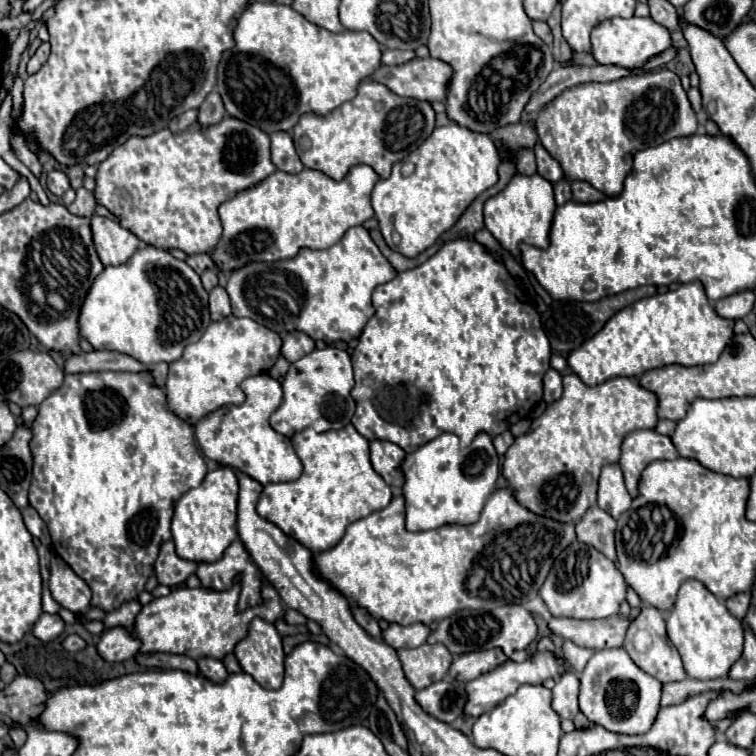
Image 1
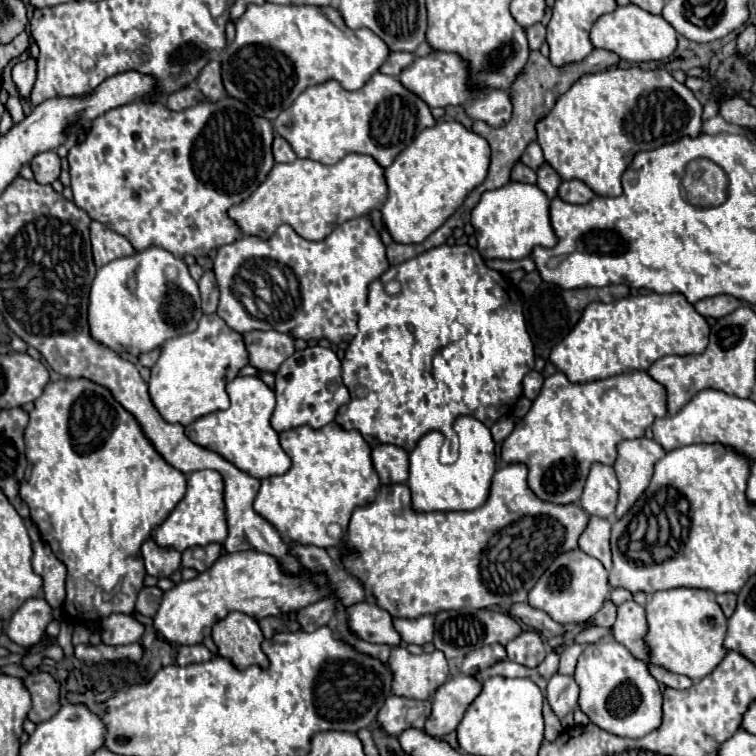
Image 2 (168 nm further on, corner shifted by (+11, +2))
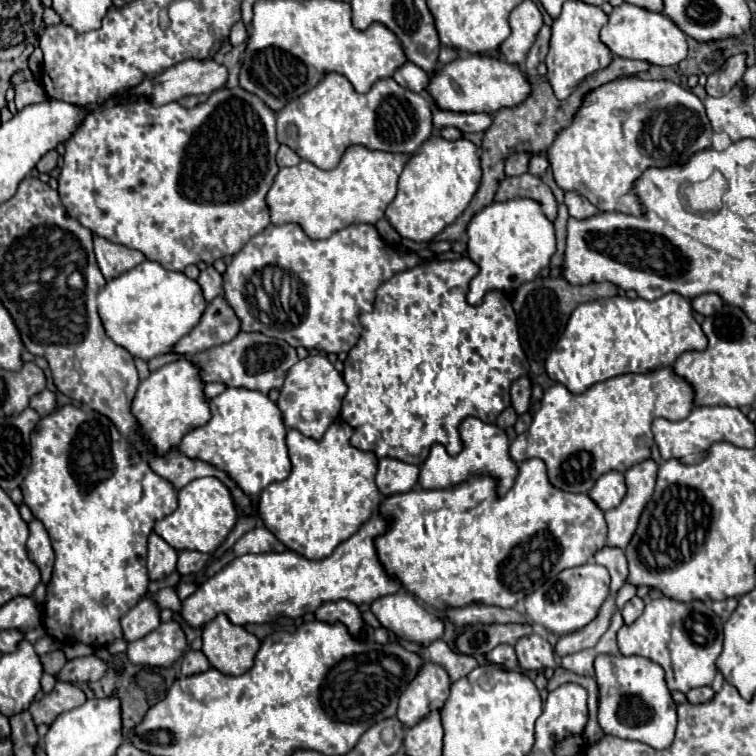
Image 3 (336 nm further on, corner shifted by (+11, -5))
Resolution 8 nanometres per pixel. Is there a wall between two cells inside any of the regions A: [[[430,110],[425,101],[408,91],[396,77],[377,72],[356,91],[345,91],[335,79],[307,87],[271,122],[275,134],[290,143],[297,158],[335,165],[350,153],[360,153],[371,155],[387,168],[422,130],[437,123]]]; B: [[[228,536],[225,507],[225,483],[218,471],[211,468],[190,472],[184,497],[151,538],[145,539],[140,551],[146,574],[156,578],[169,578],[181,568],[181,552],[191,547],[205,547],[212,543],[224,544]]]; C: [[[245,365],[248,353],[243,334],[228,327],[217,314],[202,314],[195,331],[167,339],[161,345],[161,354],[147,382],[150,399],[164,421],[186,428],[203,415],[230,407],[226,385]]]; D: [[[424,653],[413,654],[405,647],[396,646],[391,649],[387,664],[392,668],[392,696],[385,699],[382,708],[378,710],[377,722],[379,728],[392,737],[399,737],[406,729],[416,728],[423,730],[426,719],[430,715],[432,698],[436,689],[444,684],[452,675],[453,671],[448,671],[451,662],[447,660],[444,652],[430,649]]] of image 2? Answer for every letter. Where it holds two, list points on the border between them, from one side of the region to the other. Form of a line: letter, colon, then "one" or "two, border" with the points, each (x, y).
A: one
B: two, border (152, 536), (161, 546), (172, 546), (180, 552)
C: one
D: two, border (393, 694), (415, 700), (425, 700), (429, 697), (431, 699)

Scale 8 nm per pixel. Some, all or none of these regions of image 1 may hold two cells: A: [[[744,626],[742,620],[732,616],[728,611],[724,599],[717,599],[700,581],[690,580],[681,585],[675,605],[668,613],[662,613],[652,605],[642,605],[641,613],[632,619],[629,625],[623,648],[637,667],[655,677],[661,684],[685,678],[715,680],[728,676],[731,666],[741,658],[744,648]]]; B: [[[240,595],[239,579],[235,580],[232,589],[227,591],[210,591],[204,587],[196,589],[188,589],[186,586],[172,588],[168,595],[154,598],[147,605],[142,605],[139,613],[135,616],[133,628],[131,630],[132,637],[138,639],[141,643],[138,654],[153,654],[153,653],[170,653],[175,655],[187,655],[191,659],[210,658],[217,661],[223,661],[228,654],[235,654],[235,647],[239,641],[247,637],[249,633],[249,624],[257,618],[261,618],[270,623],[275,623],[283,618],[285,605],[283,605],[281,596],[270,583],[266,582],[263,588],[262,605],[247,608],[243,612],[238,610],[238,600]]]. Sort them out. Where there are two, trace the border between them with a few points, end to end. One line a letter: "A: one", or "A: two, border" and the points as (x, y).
A: two, border (665, 613), (666, 634), (676, 648), (688, 677)
B: one

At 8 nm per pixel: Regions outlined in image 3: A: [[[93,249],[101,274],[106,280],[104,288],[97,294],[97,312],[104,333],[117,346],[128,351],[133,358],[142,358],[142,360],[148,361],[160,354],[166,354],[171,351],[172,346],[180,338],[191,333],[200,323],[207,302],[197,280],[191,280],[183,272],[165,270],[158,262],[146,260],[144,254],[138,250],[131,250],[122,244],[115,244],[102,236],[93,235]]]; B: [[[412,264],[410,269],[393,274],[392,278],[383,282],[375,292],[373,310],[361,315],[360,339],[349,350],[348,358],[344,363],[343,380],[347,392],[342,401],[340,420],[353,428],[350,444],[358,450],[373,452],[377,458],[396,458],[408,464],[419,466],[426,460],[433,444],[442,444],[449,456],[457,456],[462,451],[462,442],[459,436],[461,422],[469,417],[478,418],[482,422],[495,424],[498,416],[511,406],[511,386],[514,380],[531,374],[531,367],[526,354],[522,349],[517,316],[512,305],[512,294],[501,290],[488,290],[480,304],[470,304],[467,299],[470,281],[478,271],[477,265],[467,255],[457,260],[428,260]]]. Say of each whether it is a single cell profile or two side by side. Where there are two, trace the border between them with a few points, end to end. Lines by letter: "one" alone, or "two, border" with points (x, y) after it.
A: two, border (146, 260), (126, 271), (106, 281)
B: one

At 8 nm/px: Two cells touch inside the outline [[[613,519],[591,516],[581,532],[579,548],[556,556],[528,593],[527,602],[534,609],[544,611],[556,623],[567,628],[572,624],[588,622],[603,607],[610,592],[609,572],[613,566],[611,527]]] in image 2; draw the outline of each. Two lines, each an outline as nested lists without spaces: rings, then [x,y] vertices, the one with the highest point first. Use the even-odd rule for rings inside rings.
[[[591,516],[587,527],[578,540],[579,549],[587,555],[596,557],[608,572],[612,569],[611,527],[613,519]]]
[[[577,548],[556,556],[528,593],[527,602],[568,628],[572,624],[588,622],[603,607],[609,592],[609,572],[602,562]]]

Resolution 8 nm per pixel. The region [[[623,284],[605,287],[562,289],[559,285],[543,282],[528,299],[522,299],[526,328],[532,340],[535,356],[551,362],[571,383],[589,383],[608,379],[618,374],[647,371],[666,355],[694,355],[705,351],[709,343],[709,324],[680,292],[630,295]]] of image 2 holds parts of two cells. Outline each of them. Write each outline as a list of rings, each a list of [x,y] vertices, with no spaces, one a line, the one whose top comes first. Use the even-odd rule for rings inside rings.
[[[543,282],[528,299],[522,299],[523,315],[526,328],[532,340],[535,356],[545,361],[549,360],[549,353],[556,344],[568,335],[576,326],[582,312],[590,303],[610,303],[616,299],[629,296],[630,289],[623,284],[610,284],[605,287],[581,287],[579,289],[562,289],[559,285]]]
[[[680,292],[630,295],[610,303],[594,302],[584,309],[578,323],[549,353],[549,362],[562,372],[571,383],[589,383],[608,379],[618,374],[647,371],[666,355],[694,355],[705,351],[709,343],[709,324]]]

